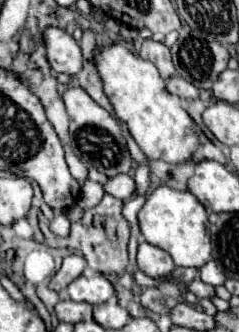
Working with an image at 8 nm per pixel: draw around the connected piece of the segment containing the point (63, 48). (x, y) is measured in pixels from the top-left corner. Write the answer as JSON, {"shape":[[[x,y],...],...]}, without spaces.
{"shape":[[[47,28],[45,44],[47,44],[47,60],[55,72],[65,72],[73,76],[83,68],[81,48],[75,42],[75,38],[69,36],[65,30]]]}

